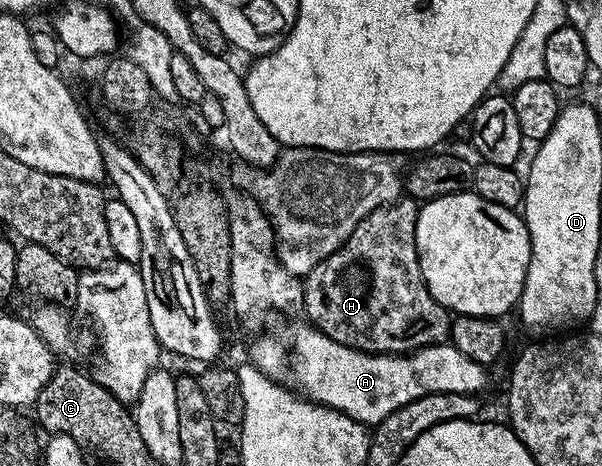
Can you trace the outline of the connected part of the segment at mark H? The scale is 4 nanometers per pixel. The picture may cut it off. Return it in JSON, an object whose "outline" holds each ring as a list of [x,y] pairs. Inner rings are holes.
{"outline":[[[408,195],[392,201],[389,205],[380,205],[375,211],[371,211],[367,215],[367,219],[363,219],[357,224],[355,231],[351,231],[348,239],[332,255],[320,261],[313,270],[305,274],[303,278],[303,306],[305,305],[306,311],[309,312],[310,319],[308,318],[308,320],[311,322],[312,328],[318,329],[320,333],[327,334],[328,337],[333,337],[339,343],[349,345],[353,349],[361,349],[364,353],[407,353],[415,349],[422,349],[428,345],[442,344],[450,336],[450,310],[445,309],[431,295],[419,267],[419,255],[417,254],[417,244],[415,243],[418,208],[418,202]]]}

